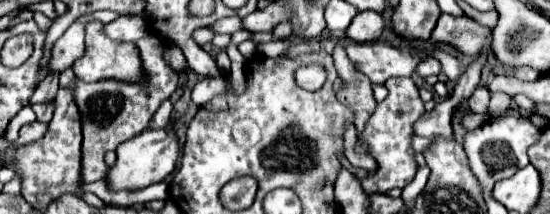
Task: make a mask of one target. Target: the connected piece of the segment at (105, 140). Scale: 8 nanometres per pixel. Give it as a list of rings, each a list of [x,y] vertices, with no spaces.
[[[146,35],[146,37],[142,37],[142,41],[136,41],[136,45],[140,47],[140,57],[142,57],[144,73],[148,77],[148,87],[120,83],[120,81],[82,83],[74,77],[74,73],[70,69],[60,73],[60,85],[72,85],[76,105],[82,113],[82,131],[84,131],[82,181],[84,183],[92,183],[92,181],[98,181],[104,177],[104,173],[106,173],[104,153],[110,149],[116,149],[120,143],[142,133],[148,127],[148,121],[152,119],[152,115],[160,107],[160,103],[166,101],[178,87],[176,71],[172,71],[162,57],[164,43],[154,35]]]

